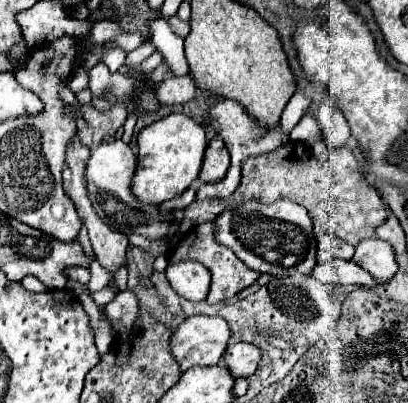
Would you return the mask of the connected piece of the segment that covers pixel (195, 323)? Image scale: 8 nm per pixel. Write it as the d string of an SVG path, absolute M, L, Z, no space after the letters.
M189 316L173 332L173 356L181 364L181 370L193 366L215 366L231 338L231 328L221 316Z

